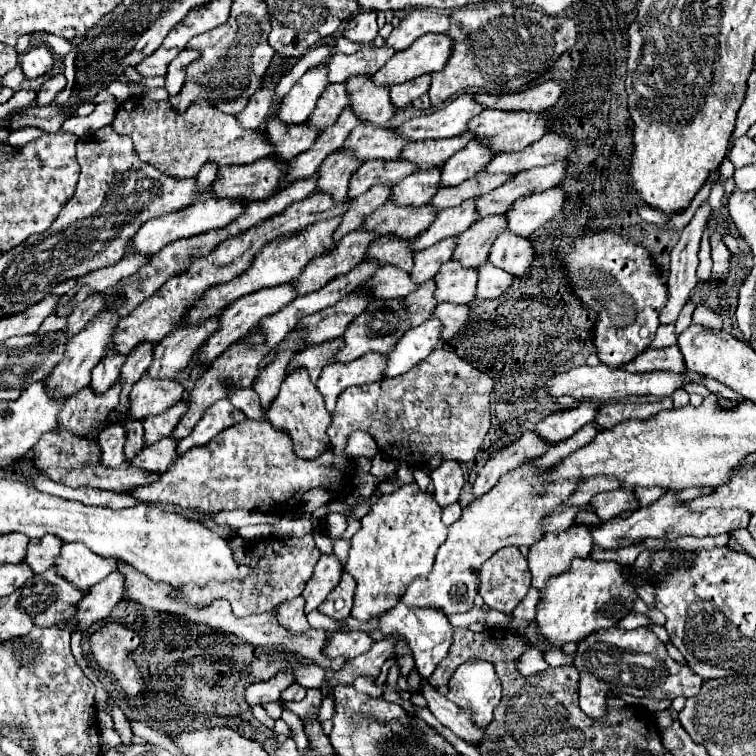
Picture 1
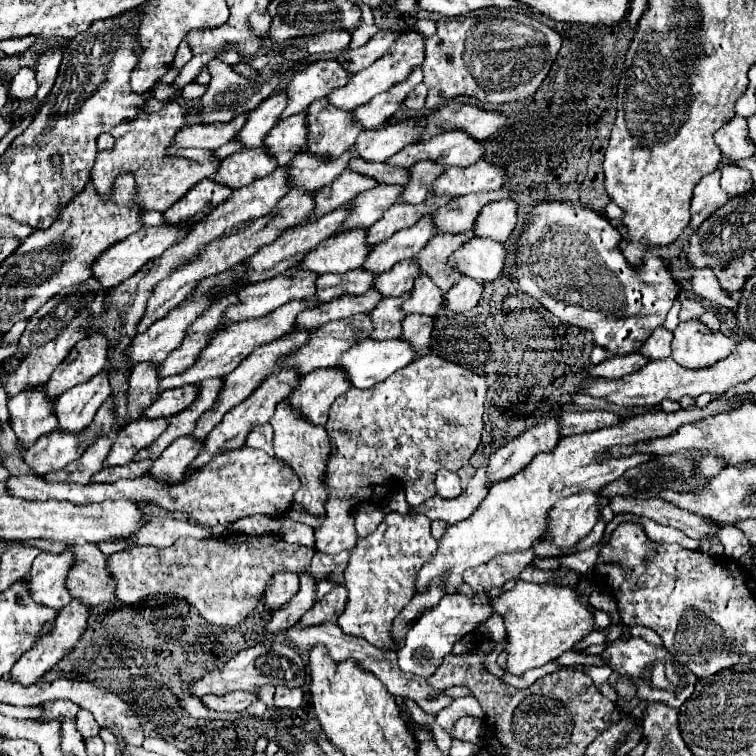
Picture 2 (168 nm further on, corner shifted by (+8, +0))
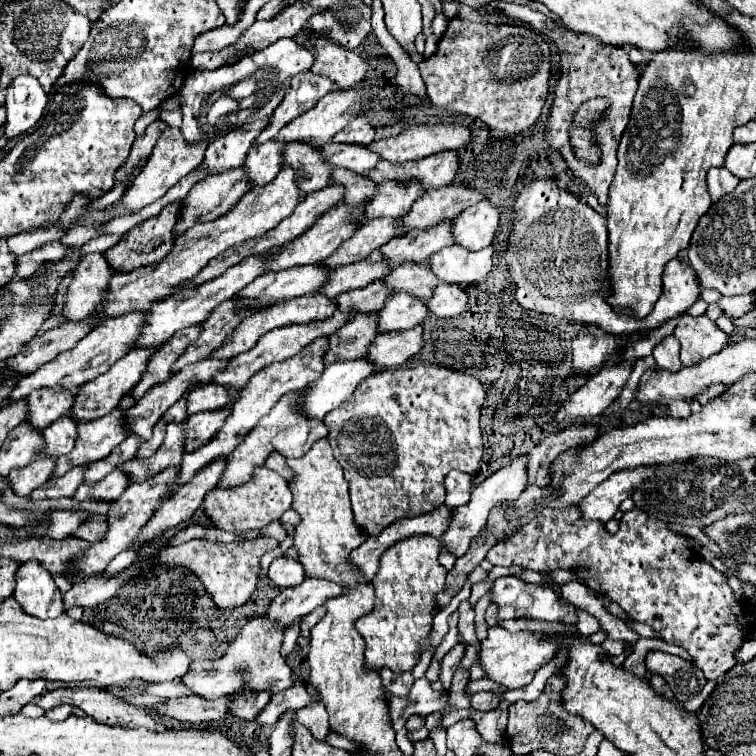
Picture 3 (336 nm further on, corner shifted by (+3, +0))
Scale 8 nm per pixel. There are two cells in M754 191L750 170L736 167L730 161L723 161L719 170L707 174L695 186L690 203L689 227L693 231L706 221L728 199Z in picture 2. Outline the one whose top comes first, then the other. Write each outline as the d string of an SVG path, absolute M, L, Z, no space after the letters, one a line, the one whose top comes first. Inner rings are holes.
M723 161L720 169L720 187L726 191L728 199L754 191L754 181L750 170L745 170L743 167L736 167L730 161Z
M721 169L707 174L695 186L690 203L689 227L693 231L706 221L718 208L728 202L726 191L720 187Z

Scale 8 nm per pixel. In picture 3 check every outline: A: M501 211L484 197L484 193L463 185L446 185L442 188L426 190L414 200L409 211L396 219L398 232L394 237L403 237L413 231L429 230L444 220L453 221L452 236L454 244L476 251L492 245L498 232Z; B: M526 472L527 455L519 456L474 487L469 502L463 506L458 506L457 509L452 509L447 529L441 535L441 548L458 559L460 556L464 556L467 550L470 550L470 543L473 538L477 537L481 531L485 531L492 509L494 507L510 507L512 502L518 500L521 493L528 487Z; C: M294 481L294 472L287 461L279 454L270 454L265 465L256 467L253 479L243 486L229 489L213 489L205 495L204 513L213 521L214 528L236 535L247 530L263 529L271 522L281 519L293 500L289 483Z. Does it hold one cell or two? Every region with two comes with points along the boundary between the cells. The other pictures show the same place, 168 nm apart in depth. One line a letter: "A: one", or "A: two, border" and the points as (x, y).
A: two, border (485, 199), (463, 209), (453, 221)
B: one
C: two, border (264, 465), (276, 471), (288, 483)

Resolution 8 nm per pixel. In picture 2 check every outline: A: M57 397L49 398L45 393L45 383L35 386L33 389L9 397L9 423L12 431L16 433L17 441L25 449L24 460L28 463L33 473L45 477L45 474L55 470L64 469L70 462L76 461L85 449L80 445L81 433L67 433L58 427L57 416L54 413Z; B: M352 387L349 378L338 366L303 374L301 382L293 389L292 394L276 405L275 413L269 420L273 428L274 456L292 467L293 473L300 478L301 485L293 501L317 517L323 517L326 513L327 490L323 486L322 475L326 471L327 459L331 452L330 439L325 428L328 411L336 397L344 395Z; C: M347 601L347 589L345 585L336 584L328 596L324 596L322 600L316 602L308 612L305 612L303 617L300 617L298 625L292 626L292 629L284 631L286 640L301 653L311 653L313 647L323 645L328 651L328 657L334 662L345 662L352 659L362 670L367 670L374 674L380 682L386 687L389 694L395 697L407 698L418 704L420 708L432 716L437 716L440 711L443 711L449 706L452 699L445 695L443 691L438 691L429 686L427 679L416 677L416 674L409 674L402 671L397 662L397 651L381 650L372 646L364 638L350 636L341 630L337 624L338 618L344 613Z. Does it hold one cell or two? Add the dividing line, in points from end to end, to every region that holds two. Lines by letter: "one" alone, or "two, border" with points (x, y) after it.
A: two, border (57, 427), (50, 432), (44, 433), (30, 447), (25, 449)
B: two, border (287, 399), (305, 419), (313, 424), (324, 426)
C: two, border (336, 623), (324, 621), (315, 625), (298, 625)

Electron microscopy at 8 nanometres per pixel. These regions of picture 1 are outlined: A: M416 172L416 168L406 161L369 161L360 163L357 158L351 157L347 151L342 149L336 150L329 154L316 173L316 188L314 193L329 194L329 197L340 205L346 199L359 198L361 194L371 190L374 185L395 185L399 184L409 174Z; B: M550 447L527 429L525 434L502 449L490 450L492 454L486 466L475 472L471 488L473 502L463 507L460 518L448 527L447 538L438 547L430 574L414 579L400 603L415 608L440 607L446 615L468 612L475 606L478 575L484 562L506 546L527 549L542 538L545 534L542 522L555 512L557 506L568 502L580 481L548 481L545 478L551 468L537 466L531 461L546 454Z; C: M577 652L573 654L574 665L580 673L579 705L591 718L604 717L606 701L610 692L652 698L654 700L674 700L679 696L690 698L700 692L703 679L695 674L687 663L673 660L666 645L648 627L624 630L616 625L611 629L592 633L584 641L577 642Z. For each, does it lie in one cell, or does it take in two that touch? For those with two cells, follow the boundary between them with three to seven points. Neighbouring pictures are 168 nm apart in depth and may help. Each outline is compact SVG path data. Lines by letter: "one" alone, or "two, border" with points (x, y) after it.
A: two, border (361, 163), (348, 178), (347, 198)
B: two, border (530, 461), (525, 460), (513, 469), (510, 469), (487, 492), (474, 498)
C: one

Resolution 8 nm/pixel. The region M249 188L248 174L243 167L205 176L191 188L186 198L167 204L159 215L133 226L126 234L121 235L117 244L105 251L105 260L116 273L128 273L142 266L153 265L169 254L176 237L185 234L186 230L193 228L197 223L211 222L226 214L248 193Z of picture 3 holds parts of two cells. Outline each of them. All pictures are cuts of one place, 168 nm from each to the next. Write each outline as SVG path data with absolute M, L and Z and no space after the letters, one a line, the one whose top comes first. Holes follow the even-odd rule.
M243 167L234 168L233 170L228 170L217 175L205 176L205 178L199 180L195 186L191 188L186 198L180 200L177 223L175 227L173 227L174 236L179 237L185 234L186 230L193 228L197 223L211 222L211 220L220 218L220 216L226 214L228 210L231 210L233 206L237 205L241 197L248 193L249 188L250 182L248 174L245 173Z
M180 201L167 204L159 215L149 218L141 224L133 226L126 234L121 235L120 240L105 251L105 260L109 263L116 273L128 273L142 266L153 265L172 250L176 237L173 234L173 227L177 223L177 217L180 210Z

